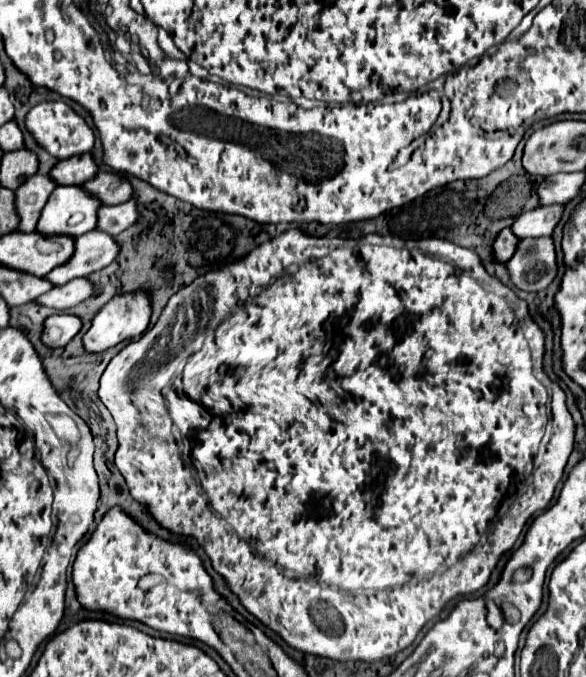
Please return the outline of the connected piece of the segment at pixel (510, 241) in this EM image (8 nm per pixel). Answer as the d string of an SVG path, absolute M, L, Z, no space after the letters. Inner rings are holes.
M504 228L498 238L494 240L494 246L492 246L492 252L494 252L494 260L496 262L508 262L512 258L512 252L516 250L516 244L518 244L518 238L512 236L512 230L510 228Z

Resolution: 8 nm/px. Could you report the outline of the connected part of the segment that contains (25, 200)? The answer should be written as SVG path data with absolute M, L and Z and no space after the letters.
M34 174L14 192L16 214L20 218L20 224L16 228L18 232L34 232L36 230L40 212L54 188L56 188L56 184L52 182L50 176Z

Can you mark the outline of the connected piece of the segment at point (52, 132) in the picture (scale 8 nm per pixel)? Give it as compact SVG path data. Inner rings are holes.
M42 102L42 104L34 106L32 112L28 112L24 124L26 124L26 130L34 136L36 144L42 146L50 156L54 156L58 160L86 154L94 146L92 128L66 102Z

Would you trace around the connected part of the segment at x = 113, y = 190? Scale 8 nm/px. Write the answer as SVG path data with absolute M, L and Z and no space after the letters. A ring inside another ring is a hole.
M98 172L92 180L82 184L82 188L98 198L104 206L122 204L132 198L132 188L128 188L128 182L110 172Z

